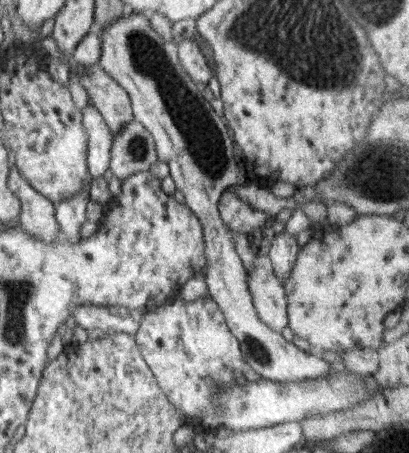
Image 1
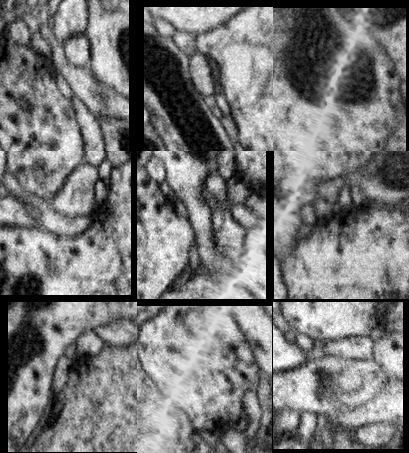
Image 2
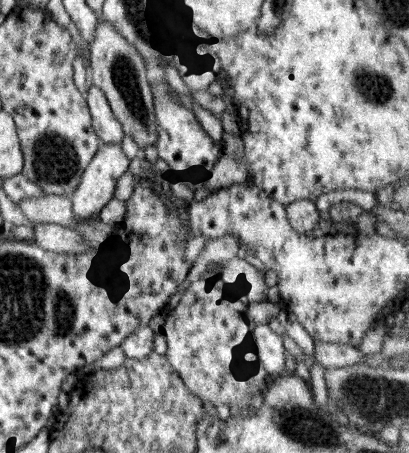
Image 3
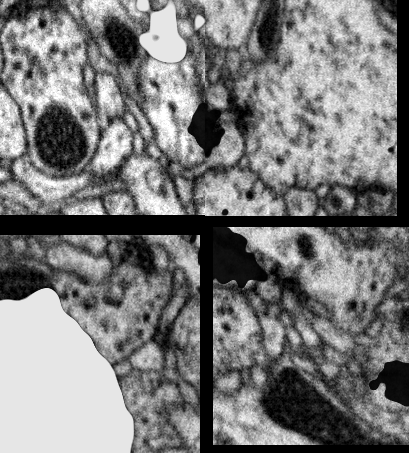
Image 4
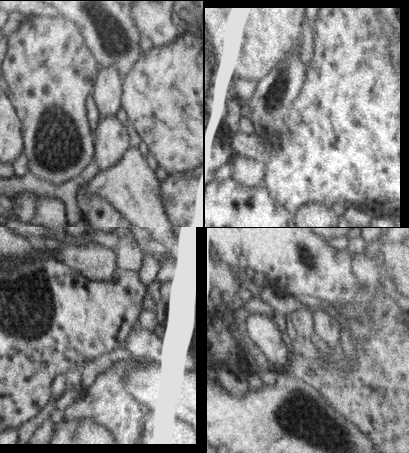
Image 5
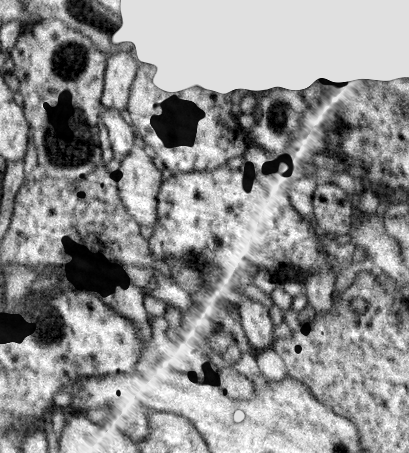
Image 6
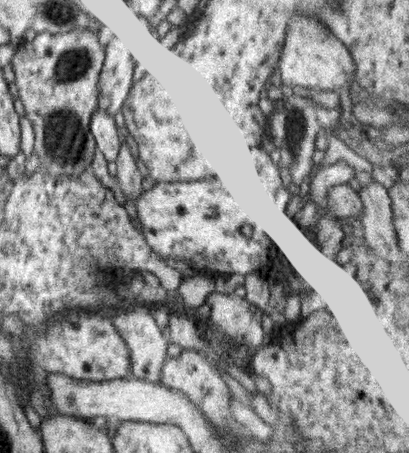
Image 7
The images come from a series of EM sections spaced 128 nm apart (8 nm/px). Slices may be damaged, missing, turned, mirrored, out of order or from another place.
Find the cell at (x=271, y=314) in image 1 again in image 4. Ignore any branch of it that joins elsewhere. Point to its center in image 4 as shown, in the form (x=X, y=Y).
(x=153, y=190)

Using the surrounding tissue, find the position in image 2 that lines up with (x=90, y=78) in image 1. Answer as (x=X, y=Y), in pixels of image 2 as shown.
(x=79, y=83)

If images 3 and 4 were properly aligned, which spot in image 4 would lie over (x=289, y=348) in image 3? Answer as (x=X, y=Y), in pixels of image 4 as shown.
(x=297, y=339)

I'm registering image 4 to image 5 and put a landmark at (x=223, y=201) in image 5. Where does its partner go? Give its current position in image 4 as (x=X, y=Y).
(x=217, y=182)

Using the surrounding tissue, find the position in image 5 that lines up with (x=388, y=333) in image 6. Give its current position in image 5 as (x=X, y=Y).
(x=394, y=340)

